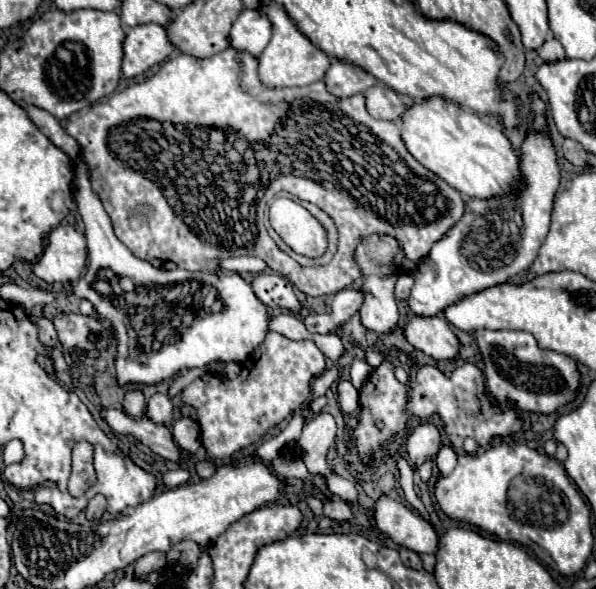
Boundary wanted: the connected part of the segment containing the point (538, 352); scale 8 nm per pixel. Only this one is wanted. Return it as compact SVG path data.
M478 329L476 341L484 357L486 389L492 401L510 403L518 411L554 413L560 405L574 399L576 389L580 385L580 373L576 369L576 361L564 357L562 353L540 349L530 333Z

